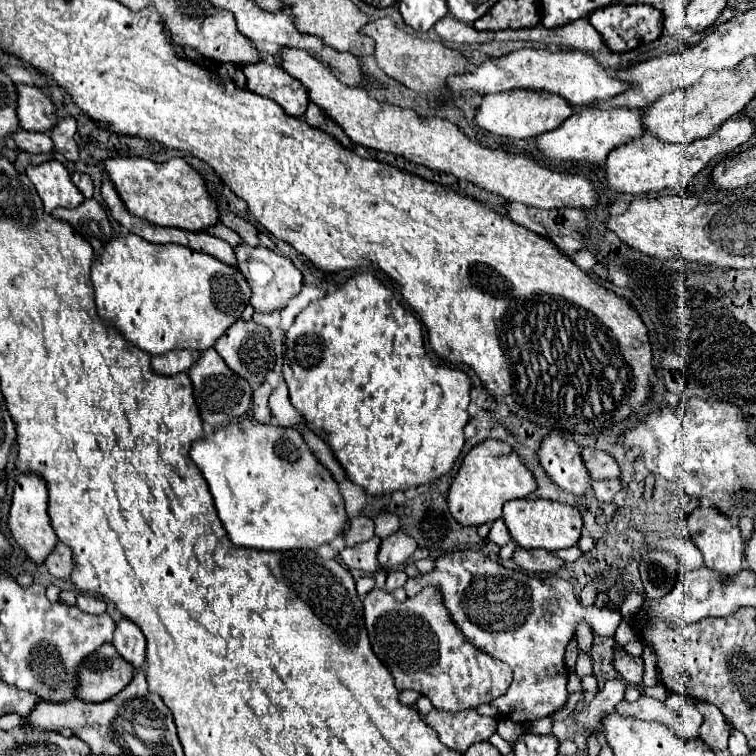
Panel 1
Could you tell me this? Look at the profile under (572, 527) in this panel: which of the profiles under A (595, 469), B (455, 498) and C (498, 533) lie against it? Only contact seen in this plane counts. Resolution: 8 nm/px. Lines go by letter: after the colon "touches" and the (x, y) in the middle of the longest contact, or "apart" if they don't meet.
A: apart
B: touches (511, 500)
C: touches (507, 527)

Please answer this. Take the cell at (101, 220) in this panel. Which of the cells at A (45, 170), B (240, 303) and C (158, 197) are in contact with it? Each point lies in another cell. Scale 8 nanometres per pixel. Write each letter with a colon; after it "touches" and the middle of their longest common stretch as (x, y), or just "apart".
A: touches (67, 207)
B: touches (106, 245)
C: apart

